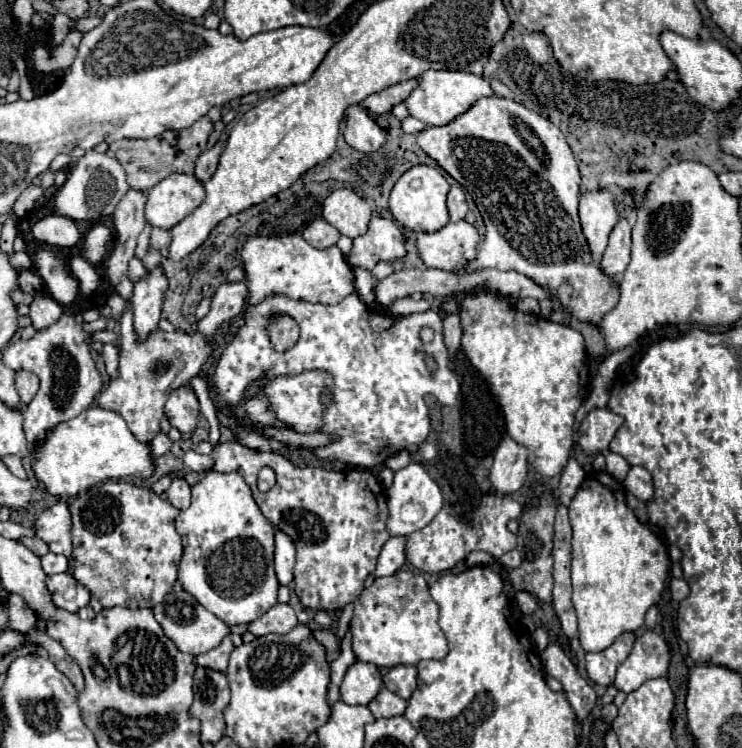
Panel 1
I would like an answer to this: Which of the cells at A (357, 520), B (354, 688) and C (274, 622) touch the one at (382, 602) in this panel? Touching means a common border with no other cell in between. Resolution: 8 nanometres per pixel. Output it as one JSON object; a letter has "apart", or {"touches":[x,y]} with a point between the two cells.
{"A":{"touches":[359,595]},"B":{"touches":[371,663]},"C":"apart"}

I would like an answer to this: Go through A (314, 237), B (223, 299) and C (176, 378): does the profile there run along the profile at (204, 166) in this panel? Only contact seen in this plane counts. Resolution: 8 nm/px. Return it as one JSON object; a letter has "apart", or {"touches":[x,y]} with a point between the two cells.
{"A":"apart","B":"apart","C":"apart"}

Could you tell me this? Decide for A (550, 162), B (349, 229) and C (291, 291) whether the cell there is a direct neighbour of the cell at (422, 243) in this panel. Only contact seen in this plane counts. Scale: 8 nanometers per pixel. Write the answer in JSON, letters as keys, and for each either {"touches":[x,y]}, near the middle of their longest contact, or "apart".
{"A":{"touches":[472,260]},"B":"apart","C":"apart"}

